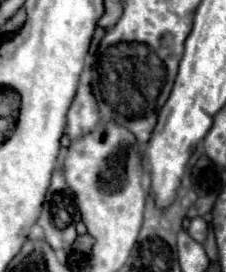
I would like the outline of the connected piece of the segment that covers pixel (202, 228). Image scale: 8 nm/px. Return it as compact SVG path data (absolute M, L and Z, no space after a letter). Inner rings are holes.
M192 218L190 220L190 226L188 226L188 234L196 240L196 242L204 242L206 240L206 232L208 232L208 226L202 218Z

